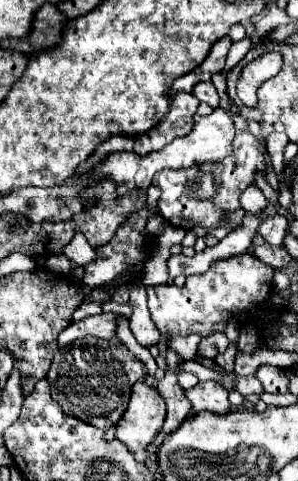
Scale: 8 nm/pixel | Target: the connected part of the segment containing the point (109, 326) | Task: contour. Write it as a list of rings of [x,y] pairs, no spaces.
[[[97,314],[97,316],[83,318],[81,322],[71,322],[57,338],[59,348],[85,336],[97,336],[105,340],[115,338],[115,316],[117,314]]]

